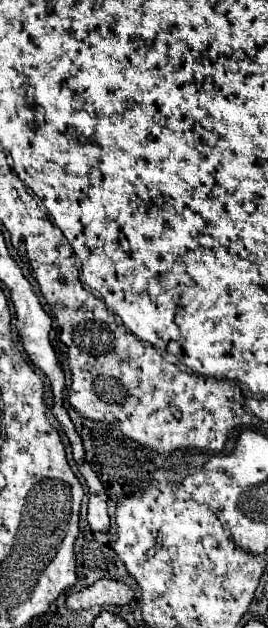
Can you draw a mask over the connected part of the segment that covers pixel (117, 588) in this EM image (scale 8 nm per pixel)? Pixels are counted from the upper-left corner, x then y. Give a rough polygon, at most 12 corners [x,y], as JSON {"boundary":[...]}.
{"boundary":[[101,579],[67,595],[71,611],[95,605],[127,605],[133,591]]}

